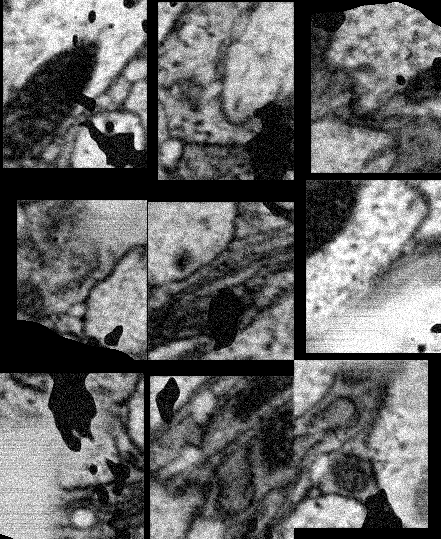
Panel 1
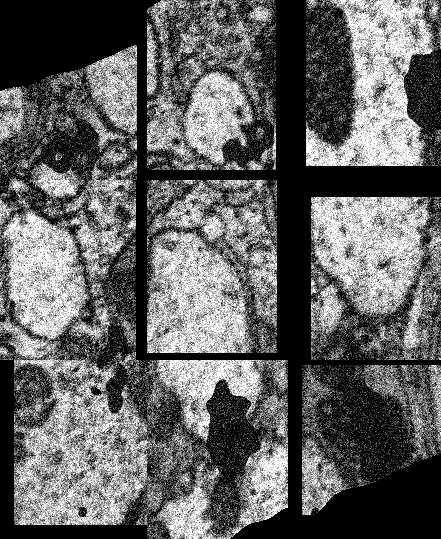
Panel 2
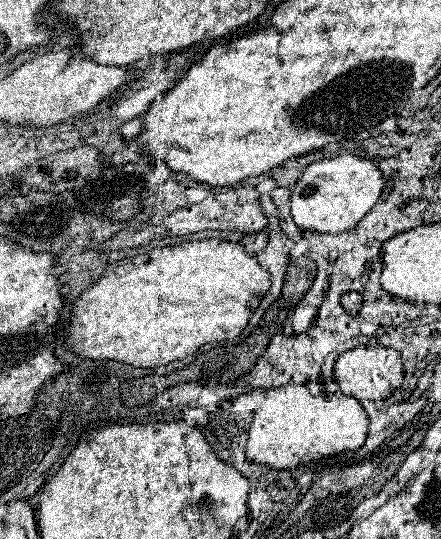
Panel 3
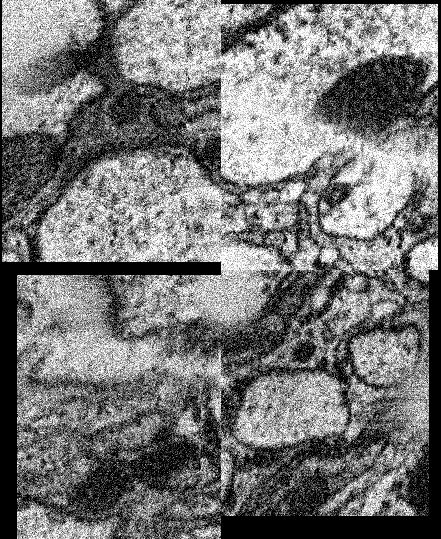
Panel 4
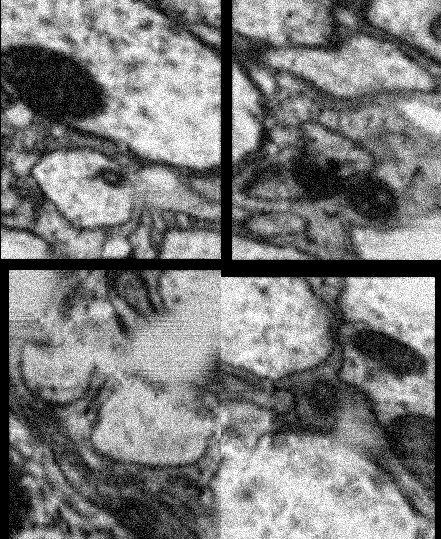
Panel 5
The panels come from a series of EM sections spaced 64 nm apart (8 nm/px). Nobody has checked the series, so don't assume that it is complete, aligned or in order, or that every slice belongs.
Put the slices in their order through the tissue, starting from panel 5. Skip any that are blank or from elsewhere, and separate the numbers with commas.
5, 4, 3, 2, 1

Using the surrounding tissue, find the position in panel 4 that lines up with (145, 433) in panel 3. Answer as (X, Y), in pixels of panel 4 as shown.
(143, 159)

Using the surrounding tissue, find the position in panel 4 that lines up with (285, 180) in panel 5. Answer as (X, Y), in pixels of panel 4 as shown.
(201, 462)

